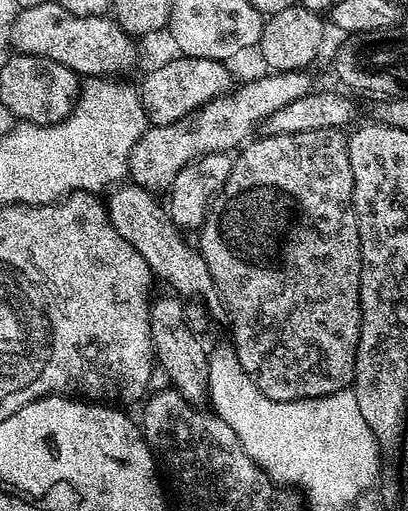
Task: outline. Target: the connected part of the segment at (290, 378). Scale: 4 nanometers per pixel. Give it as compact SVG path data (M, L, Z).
M337 128L308 130L300 134L263 135L262 140L254 138L233 157L234 165L219 190L200 231L197 233L196 247L214 279L217 295L226 303L230 315L230 332L234 353L240 358L240 366L252 378L252 382L268 398L273 400L311 400L317 396L327 396L347 391L354 383L356 350L362 325L360 310L360 274L362 273L362 251L358 237L358 219L354 213L354 179L348 158L348 136Z

